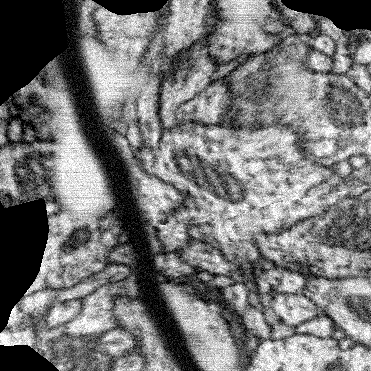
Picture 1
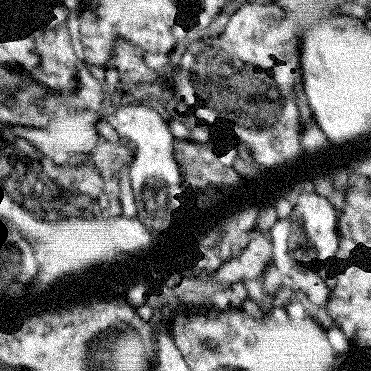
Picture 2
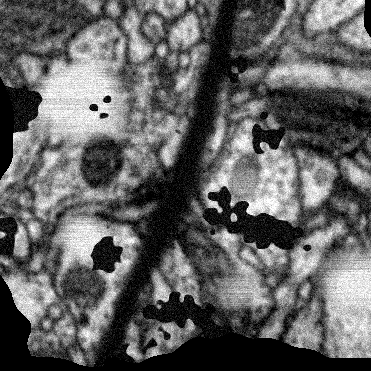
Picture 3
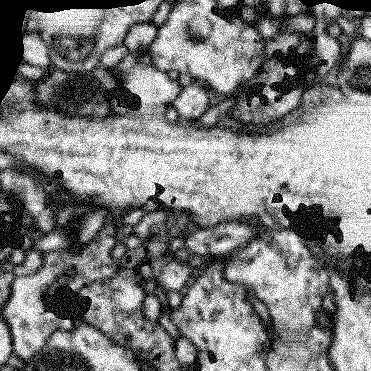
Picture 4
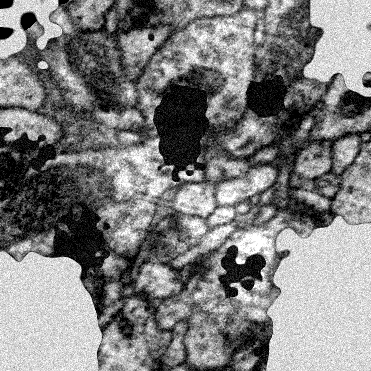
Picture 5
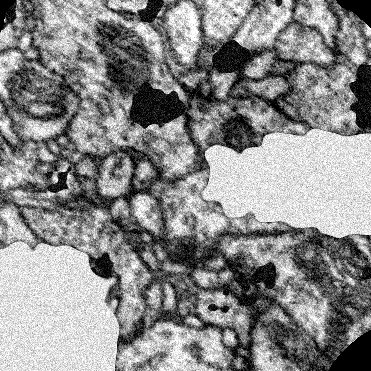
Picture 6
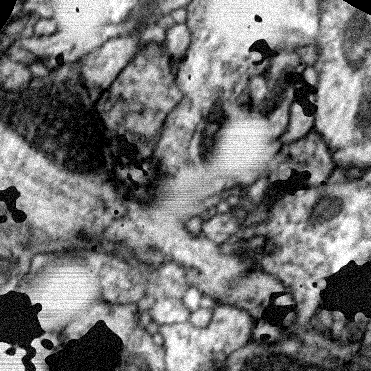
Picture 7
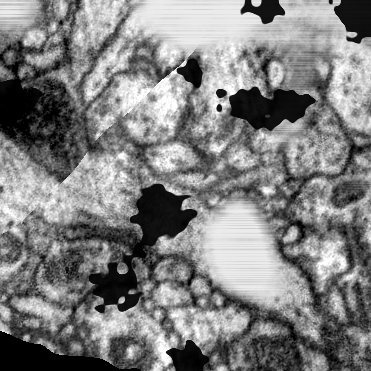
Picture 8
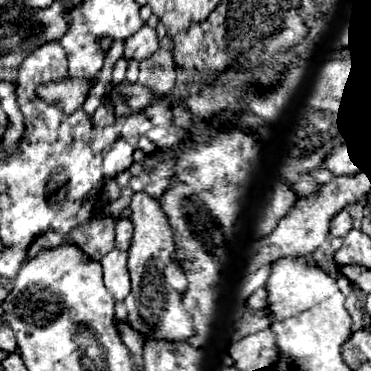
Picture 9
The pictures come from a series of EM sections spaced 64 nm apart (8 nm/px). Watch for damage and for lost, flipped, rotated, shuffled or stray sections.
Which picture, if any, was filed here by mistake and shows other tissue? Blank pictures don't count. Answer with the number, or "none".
2

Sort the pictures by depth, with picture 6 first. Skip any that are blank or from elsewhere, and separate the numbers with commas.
6, 1, 5, 3, 9, 7, 8, 4

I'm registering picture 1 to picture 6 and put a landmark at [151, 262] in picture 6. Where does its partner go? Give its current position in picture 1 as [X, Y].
[221, 295]

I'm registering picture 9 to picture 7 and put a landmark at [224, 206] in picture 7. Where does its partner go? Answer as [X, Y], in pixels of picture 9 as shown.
[137, 156]

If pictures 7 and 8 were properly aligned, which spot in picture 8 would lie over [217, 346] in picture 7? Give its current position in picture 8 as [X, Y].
[226, 331]

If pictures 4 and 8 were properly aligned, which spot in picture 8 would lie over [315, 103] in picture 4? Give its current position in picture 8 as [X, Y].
[53, 240]

